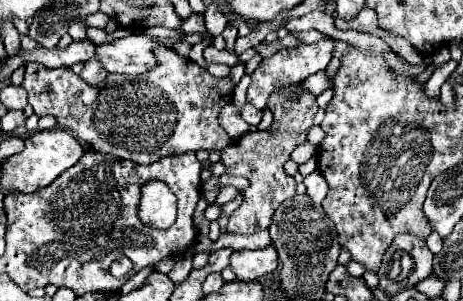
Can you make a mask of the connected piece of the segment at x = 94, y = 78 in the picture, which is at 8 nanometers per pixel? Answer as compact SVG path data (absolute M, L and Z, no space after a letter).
M91 58L91 60L85 62L85 68L83 68L83 72L81 72L81 78L85 78L87 84L97 86L99 82L105 80L107 74L109 74L109 72L105 72L105 68L101 66L101 62L95 60L95 58Z

